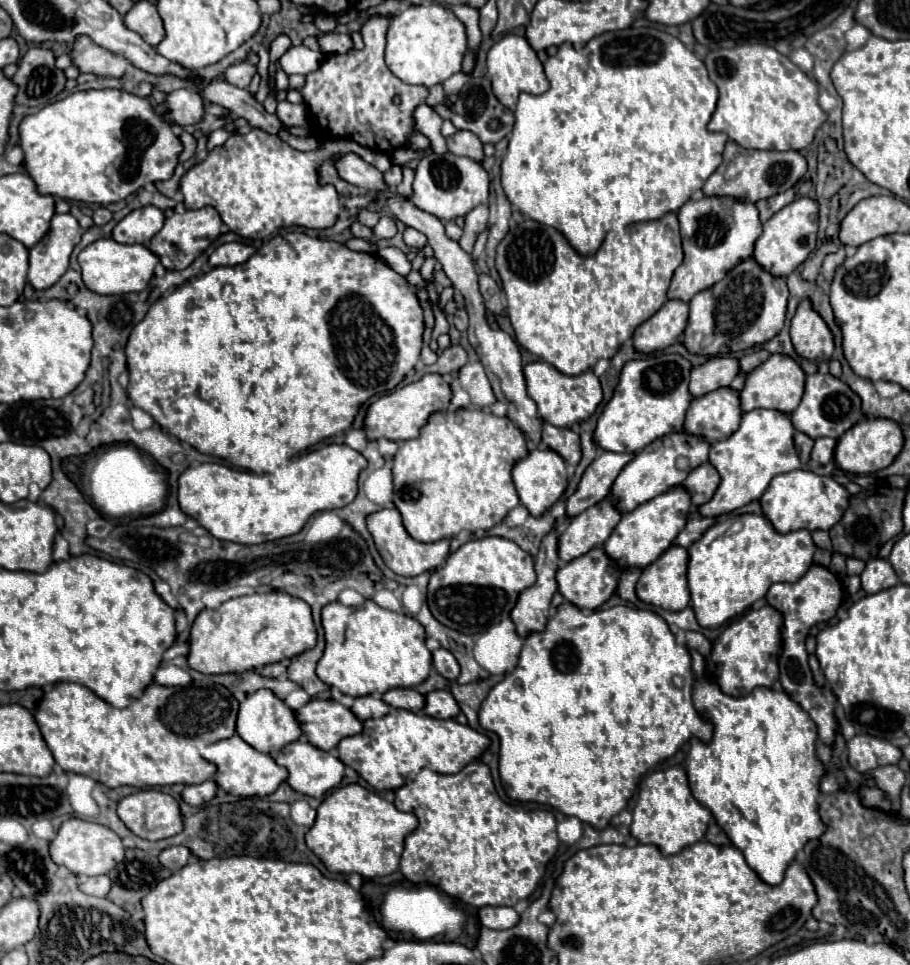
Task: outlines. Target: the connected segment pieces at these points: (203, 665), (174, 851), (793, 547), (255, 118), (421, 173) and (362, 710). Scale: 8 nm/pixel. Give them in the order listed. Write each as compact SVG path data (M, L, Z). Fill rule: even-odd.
M255 592L227 600L217 610L205 608L191 628L189 666L203 674L227 674L255 670L265 664L293 658L315 648L317 630L311 618L311 608L301 598L287 592Z
M169 846L159 854L159 862L171 870L183 868L189 862L189 858L191 858L191 852L185 846Z
M743 514L739 518L719 520L689 548L687 580L697 622L703 628L719 628L729 618L751 608L753 602L761 600L771 584L797 582L813 564L815 550L817 546L809 530L781 534L763 514ZM733 520L741 520L743 530L725 536Z
M211 82L201 96L213 104L225 106L231 114L245 118L253 128L261 128L269 134L279 134L283 128L281 120L275 114L265 112L263 104L259 104L249 90L241 90L229 82Z
M429 150L415 168L413 180L413 204L439 220L455 220L465 216L477 204L487 202L489 194L489 176L481 162L469 160L467 156L453 156L451 152L435 154Z
M369 694L369 696L361 696L361 698L355 698L355 704L353 704L353 714L359 718L359 720L369 720L369 718L381 718L389 712L389 706L383 702L381 696L375 696L375 694Z

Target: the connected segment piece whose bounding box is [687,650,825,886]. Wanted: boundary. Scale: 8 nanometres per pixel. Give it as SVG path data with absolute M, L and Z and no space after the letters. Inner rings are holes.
M691 650L693 658L693 702L695 708L713 722L713 738L709 742L701 742L699 738L691 738L691 750L687 756L687 776L693 796L707 806L717 824L731 838L733 846L737 846L747 864L759 874L759 878L767 884L779 884L785 876L789 862L795 854L813 838L825 832L825 824L817 816L817 798L819 798L819 782L823 776L823 766L815 756L815 740L817 726L809 718L809 714L783 690L773 688L757 688L747 696L733 698L721 692L719 684L713 682L709 660L703 658L697 650Z

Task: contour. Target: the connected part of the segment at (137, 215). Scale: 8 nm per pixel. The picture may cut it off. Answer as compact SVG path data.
M143 206L129 212L115 228L113 238L121 244L149 244L149 240L163 228L165 216L157 206Z

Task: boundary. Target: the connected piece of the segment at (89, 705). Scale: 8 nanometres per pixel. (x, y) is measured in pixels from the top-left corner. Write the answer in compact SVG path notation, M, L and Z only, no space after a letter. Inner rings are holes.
M59 682L43 696L35 720L55 762L65 772L89 776L109 788L145 788L201 784L213 778L217 768L199 754L199 748L231 738L237 712L239 702L221 684L183 688L151 684L131 706L117 710L81 684Z

